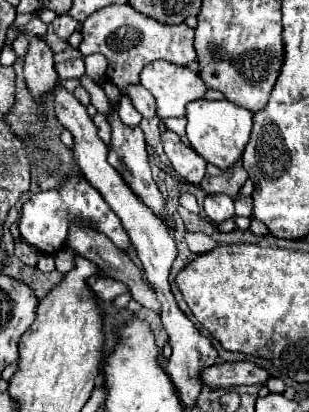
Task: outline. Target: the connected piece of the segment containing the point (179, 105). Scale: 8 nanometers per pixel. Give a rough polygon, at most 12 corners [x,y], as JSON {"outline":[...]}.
{"outline":[[167,60],[147,64],[141,86],[159,118],[185,116],[209,90],[197,72]]}

